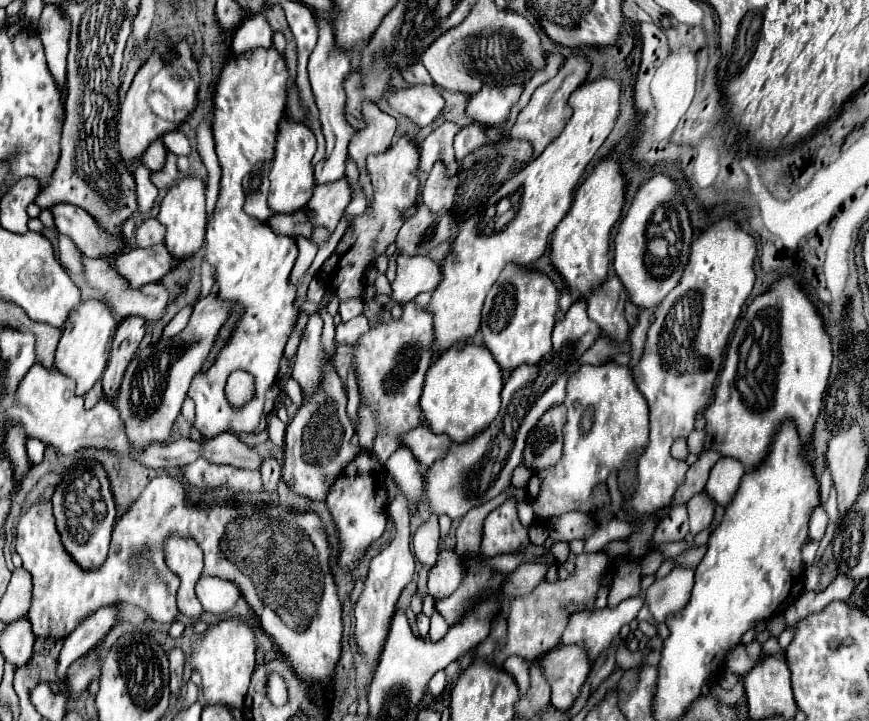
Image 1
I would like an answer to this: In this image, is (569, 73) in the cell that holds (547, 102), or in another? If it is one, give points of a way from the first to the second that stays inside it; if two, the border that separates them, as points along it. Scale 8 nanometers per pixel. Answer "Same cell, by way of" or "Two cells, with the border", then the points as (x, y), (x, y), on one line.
Same cell, by way of (547, 98), (560, 77)

